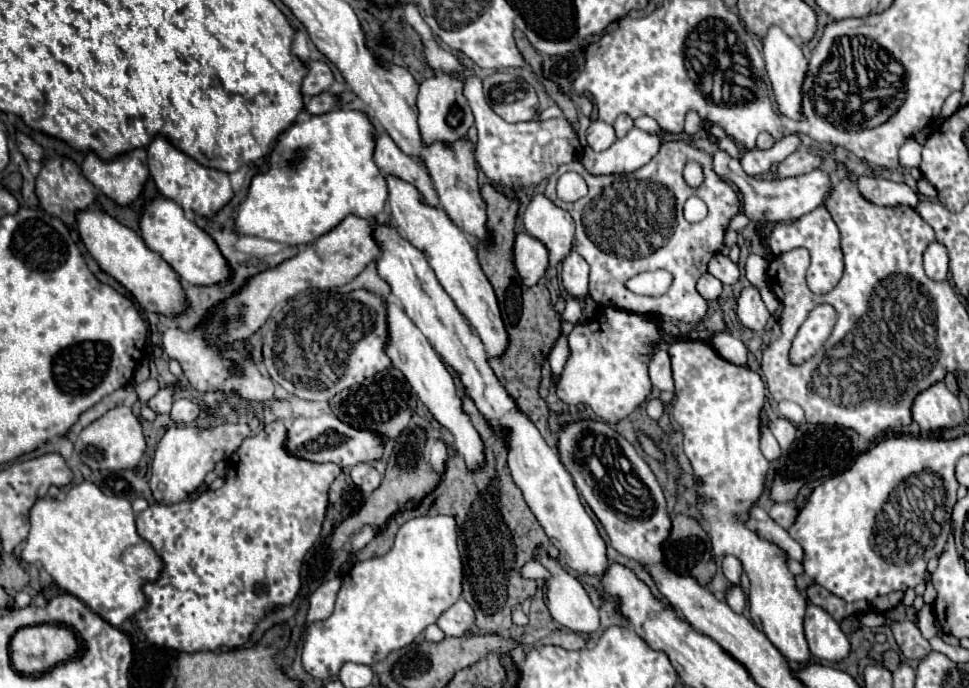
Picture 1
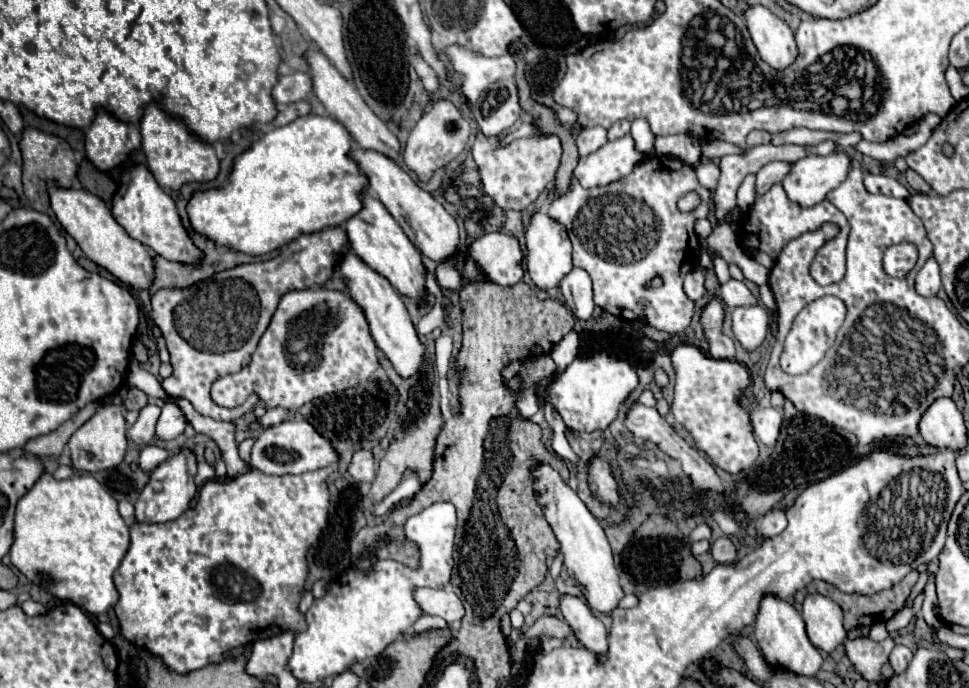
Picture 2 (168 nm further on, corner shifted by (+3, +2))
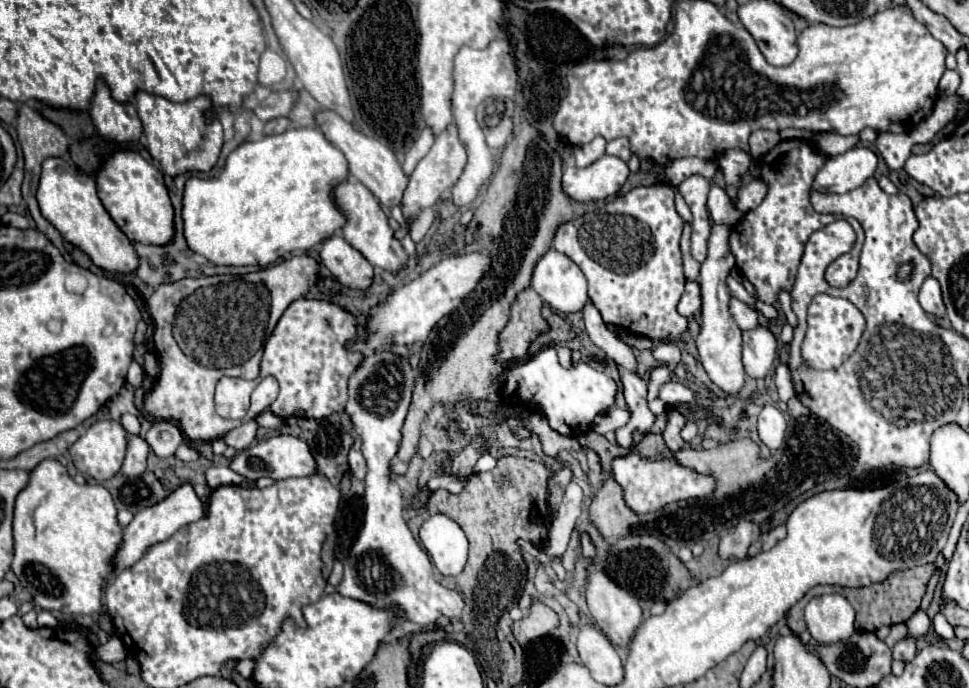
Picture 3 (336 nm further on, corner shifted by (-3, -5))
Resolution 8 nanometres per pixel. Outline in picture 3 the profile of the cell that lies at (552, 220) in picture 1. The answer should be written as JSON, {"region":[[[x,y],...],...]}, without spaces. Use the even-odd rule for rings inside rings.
{"region":[[[550,249],[536,265],[532,287],[552,311],[570,315],[582,311],[588,301],[586,277],[566,255]]]}

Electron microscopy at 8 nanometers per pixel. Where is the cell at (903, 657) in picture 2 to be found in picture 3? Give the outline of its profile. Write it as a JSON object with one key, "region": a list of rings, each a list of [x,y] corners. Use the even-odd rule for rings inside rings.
{"region":[[[906,635],[904,639],[900,639],[894,647],[892,647],[894,659],[904,659],[904,661],[912,661],[912,657],[916,655],[916,639]]]}

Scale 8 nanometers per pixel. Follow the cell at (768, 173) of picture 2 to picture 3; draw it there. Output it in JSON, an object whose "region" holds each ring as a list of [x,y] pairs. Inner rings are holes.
{"region":[[[754,179],[752,183],[744,185],[742,191],[738,191],[738,199],[734,199],[734,207],[742,213],[752,211],[762,203],[764,195],[766,195],[766,185],[762,181]]]}

